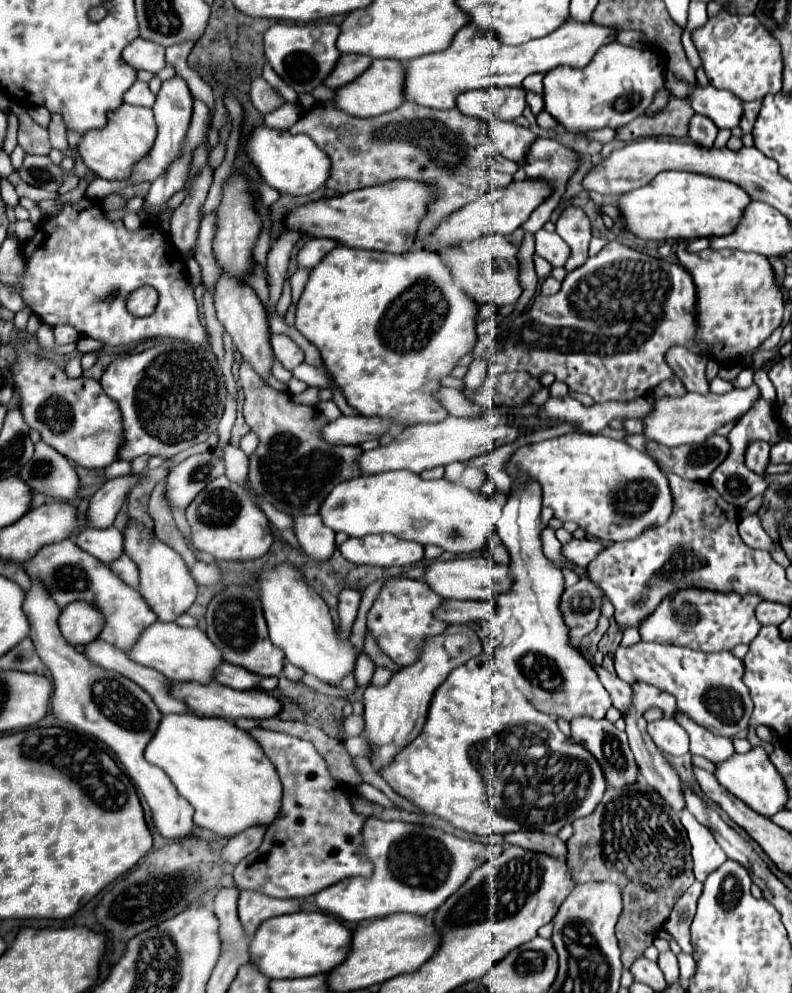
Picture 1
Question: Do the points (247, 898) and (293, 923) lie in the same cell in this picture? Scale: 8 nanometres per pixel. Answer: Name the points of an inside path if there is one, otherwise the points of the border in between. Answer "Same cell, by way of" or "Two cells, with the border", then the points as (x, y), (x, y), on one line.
Two cells, with the border (250, 938), (255, 935), (257, 928), (265, 920), (275, 916), (302, 911)

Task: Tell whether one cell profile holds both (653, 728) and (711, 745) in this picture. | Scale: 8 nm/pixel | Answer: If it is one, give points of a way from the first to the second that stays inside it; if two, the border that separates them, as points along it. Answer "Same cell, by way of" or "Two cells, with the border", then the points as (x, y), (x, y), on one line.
Two cells, with the border (674, 717), (675, 720), (677, 720), (677, 722), (679, 722), (679, 724), (681, 724), (683, 728), (685, 728), (687, 734), (689, 734), (690, 753)

